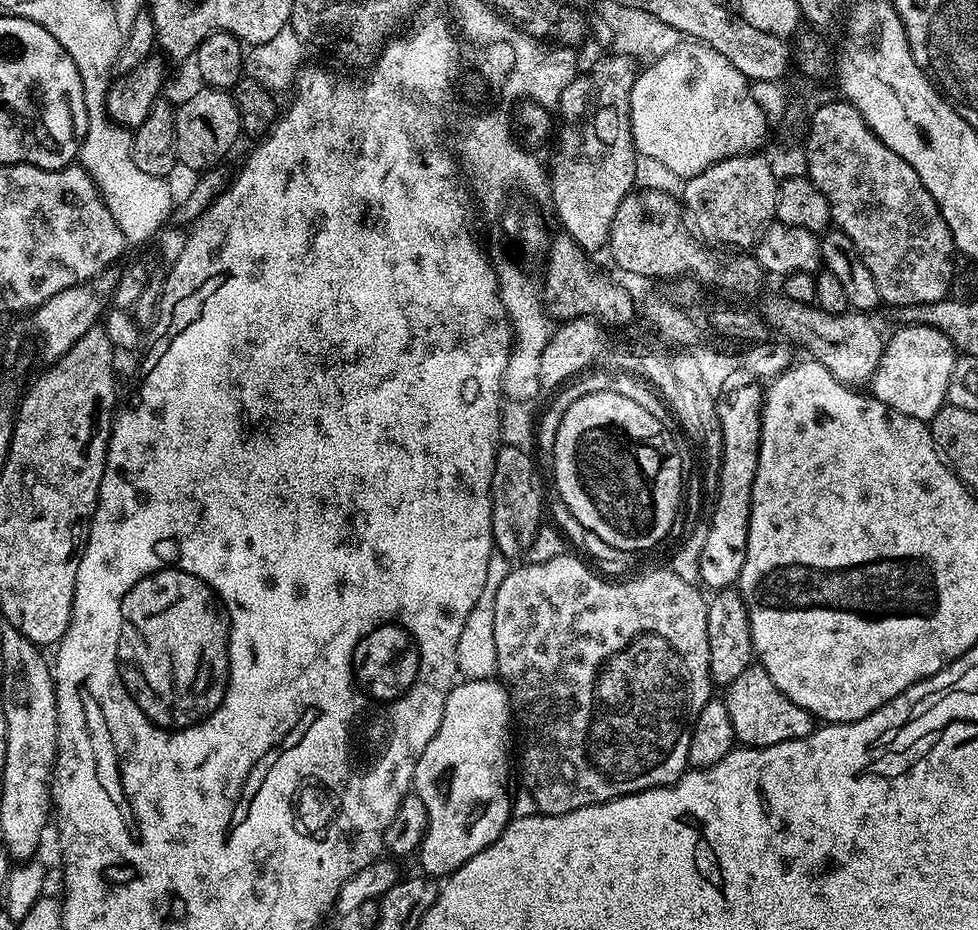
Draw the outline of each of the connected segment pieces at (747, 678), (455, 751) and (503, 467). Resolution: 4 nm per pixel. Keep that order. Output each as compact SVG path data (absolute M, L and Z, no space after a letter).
M759 666L742 670L732 684L727 685L722 699L730 710L730 722L734 722L734 734L741 745L750 748L768 748L778 742L790 742L806 738L814 730L814 717L802 706L790 702L778 686L770 680L770 674Z
M493 678L490 680L464 680L457 683L453 687L452 693L446 698L446 706L442 714L442 722L438 734L434 734L434 738L430 738L430 746L426 746L426 750L422 750L422 758L418 758L416 769L412 775L414 781L415 795L420 797L420 800L426 806L426 814L428 815L428 828L424 832L424 837L420 840L418 849L418 857L420 856L419 871L425 876L433 878L451 877L457 870L465 867L471 860L476 858L479 852L489 851L492 843L499 838L508 827L513 819L512 802L513 797L508 792L508 723L513 723L512 701L508 699L508 689L499 679Z
M507 446L496 450L492 475L492 543L495 551L509 562L519 561L528 552L542 527L540 515L546 512L546 487L530 456L527 451Z

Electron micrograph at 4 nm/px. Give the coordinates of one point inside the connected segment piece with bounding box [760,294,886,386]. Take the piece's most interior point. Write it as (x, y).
(849, 345)

